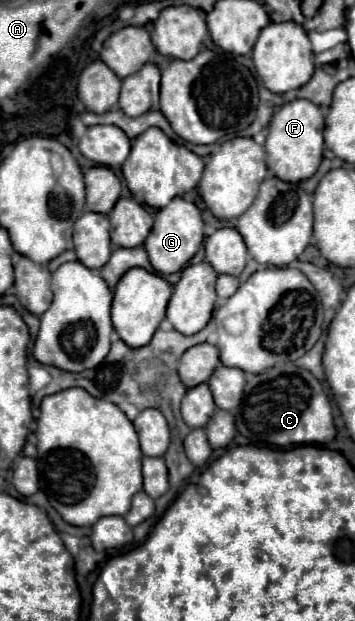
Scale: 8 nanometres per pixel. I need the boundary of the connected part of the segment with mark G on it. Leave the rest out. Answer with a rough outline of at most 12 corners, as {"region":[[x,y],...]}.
{"region":[[184,198],[158,210],[144,248],[156,272],[188,264],[204,240]]}

